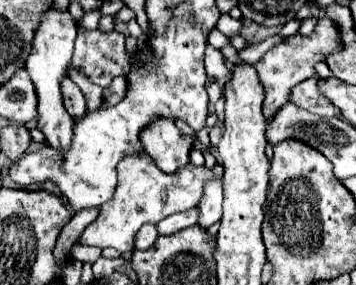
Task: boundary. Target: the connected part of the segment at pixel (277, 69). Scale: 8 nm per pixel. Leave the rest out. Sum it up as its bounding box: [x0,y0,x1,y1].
[254,17,340,121]

